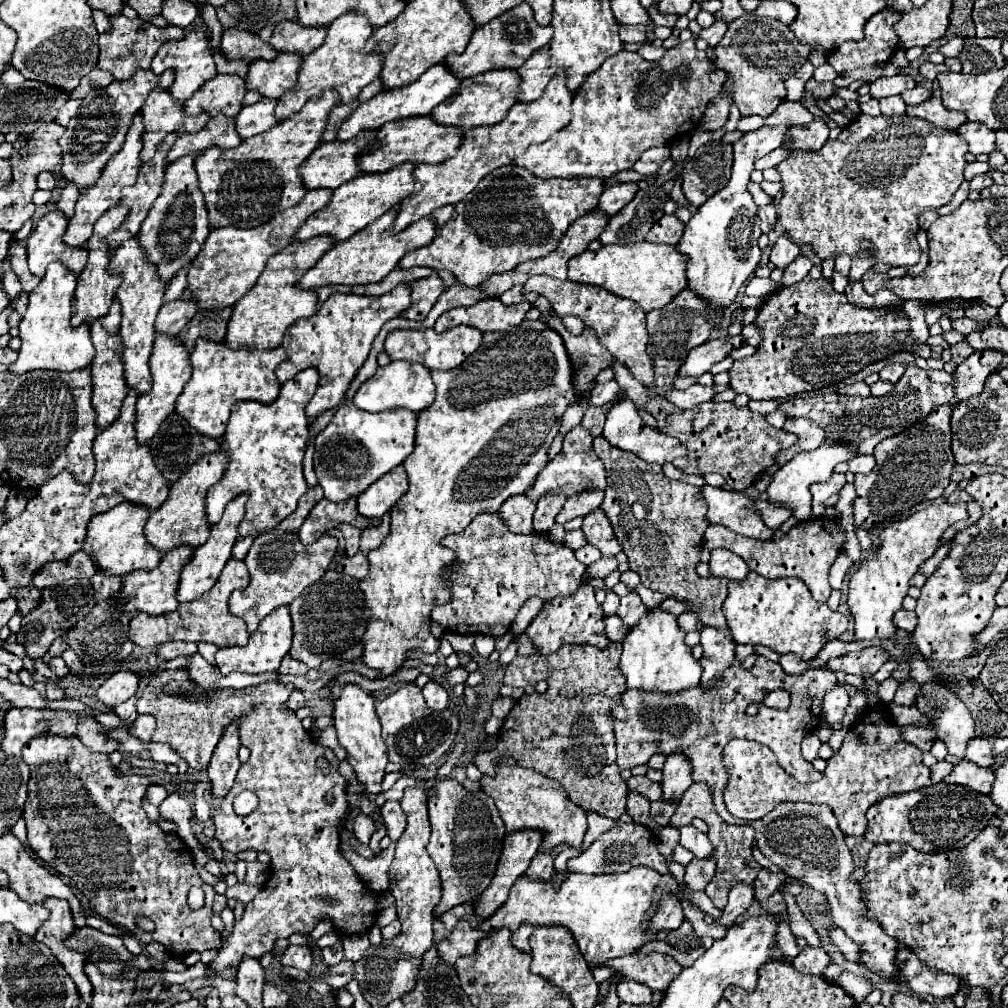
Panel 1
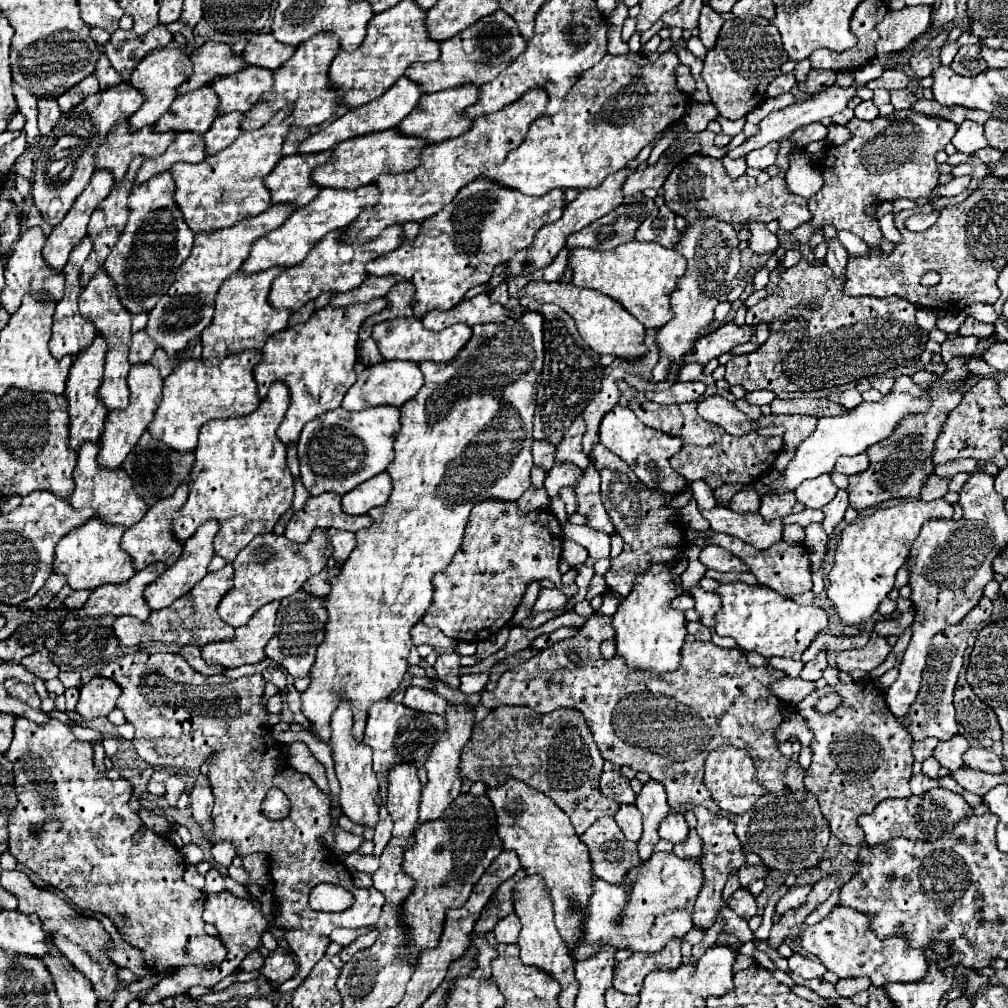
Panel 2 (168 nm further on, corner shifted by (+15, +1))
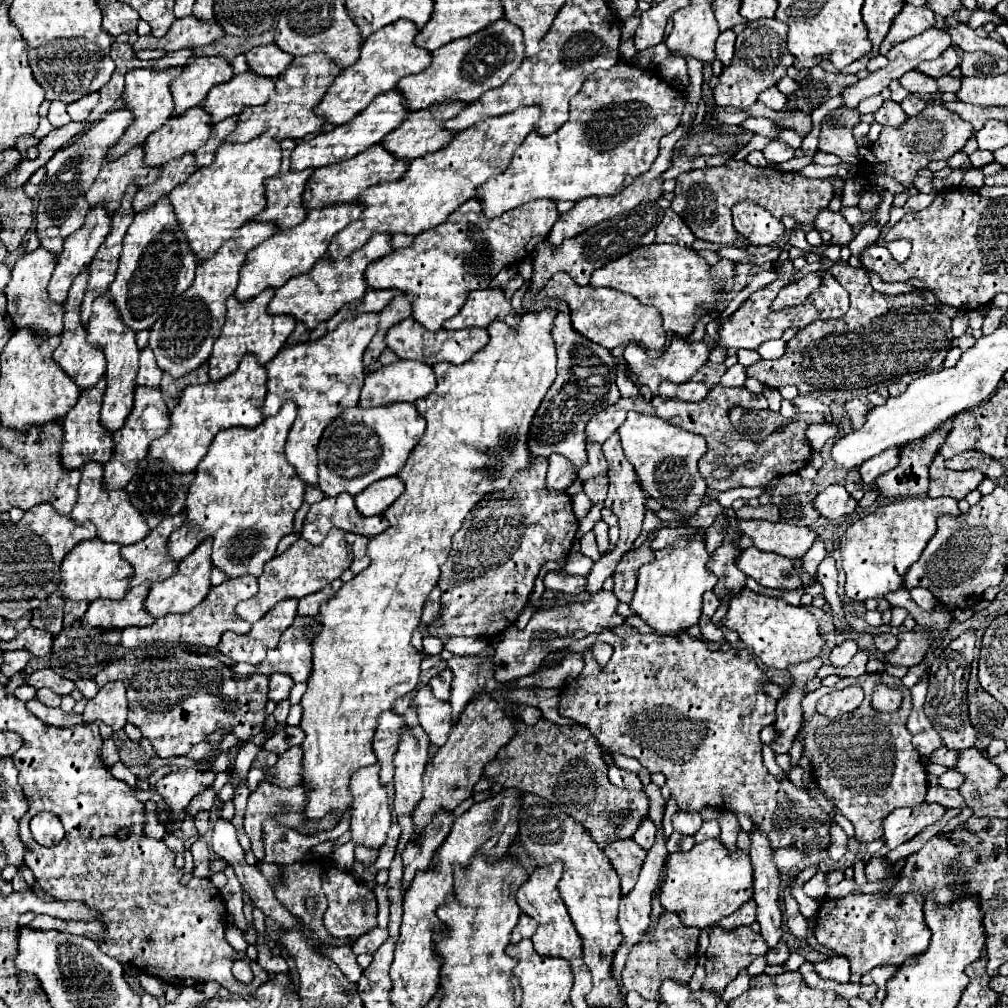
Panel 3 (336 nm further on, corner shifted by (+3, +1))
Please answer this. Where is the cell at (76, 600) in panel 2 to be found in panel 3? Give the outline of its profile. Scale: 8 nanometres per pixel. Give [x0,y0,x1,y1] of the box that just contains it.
[65,600,89,630]

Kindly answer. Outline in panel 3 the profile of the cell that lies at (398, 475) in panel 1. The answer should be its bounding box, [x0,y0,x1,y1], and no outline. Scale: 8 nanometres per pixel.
[354,476,403,516]

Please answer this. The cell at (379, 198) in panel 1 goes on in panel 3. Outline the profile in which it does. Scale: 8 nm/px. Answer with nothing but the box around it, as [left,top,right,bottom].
[235,202,363,302]

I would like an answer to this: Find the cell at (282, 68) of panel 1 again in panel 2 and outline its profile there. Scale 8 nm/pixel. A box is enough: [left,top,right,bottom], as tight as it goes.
[211,68,273,114]

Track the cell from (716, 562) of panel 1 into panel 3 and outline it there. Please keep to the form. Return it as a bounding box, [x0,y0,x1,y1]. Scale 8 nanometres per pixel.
[737,546,801,590]

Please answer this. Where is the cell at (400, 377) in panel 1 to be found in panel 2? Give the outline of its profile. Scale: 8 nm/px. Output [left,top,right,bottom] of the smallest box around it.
[343,362,423,412]

